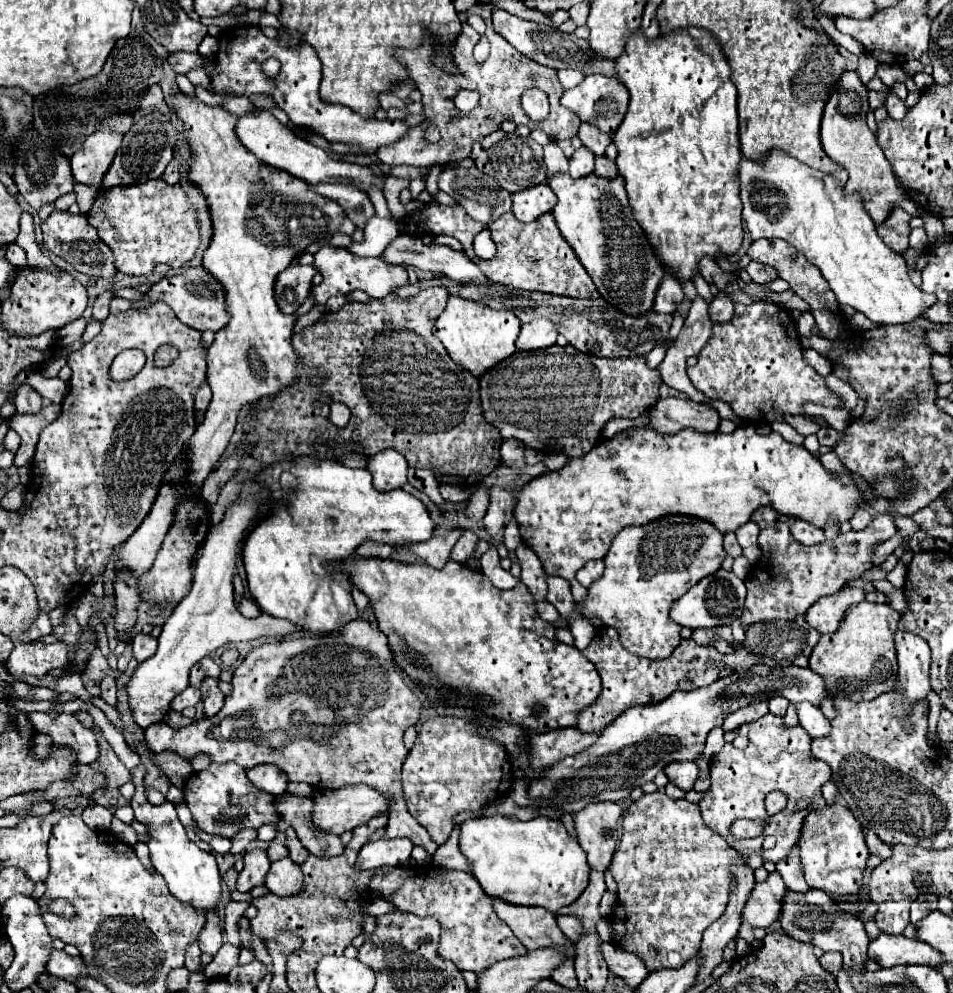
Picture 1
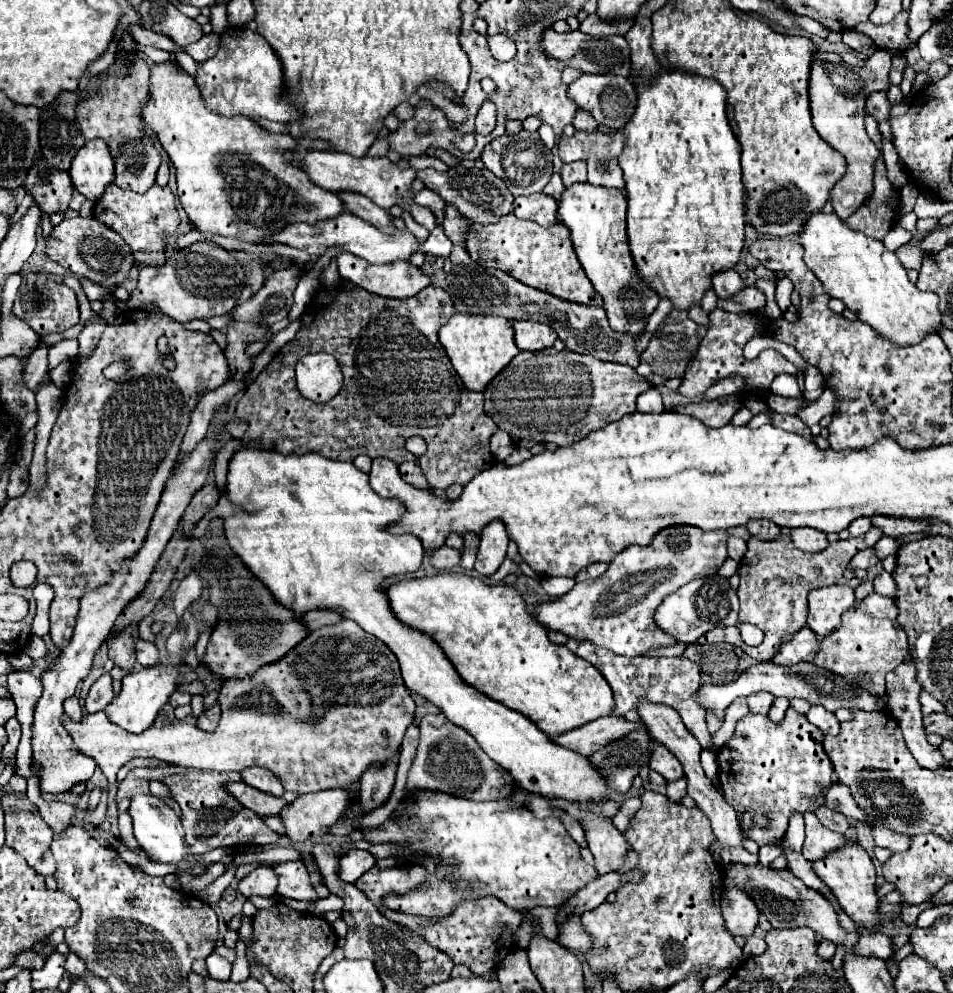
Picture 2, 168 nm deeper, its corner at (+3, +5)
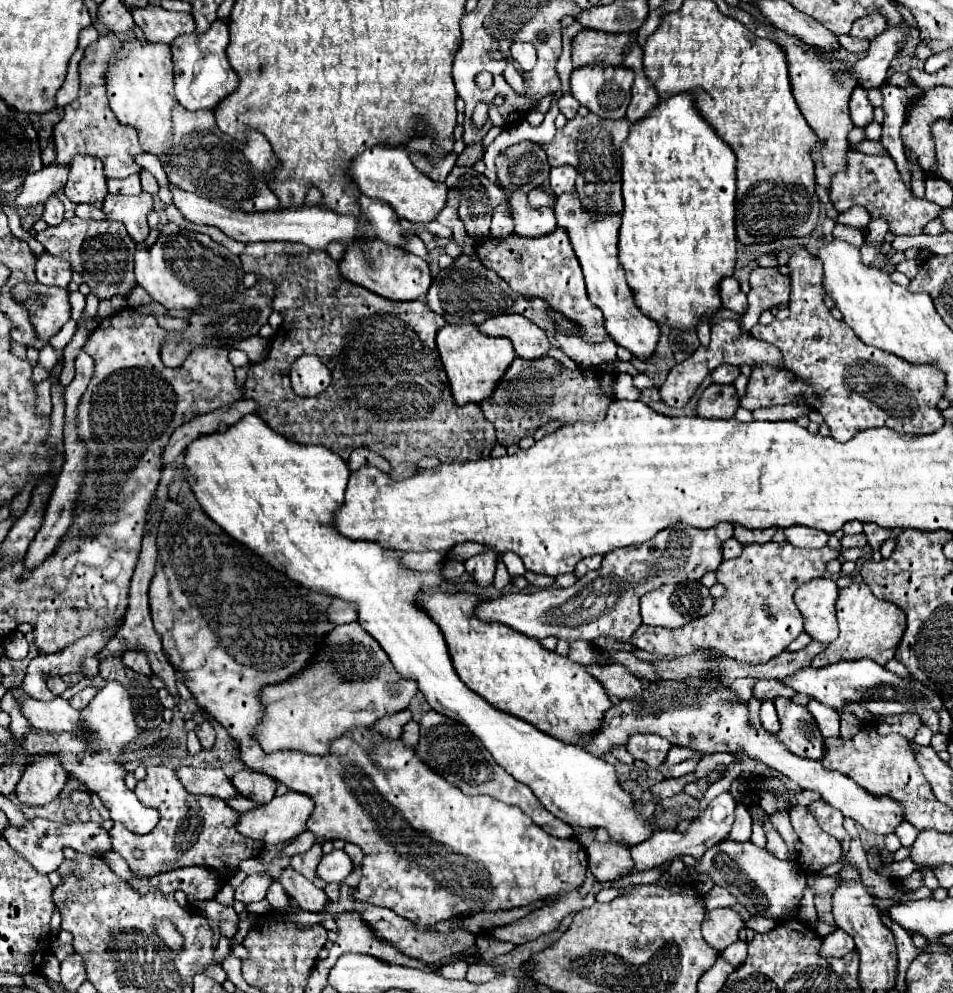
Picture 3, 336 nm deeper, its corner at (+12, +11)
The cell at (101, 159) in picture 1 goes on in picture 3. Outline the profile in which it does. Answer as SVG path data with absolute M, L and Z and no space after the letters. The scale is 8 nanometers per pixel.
M76 156L70 162L70 176L64 186L64 194L74 204L102 206L108 196L102 162L92 156Z

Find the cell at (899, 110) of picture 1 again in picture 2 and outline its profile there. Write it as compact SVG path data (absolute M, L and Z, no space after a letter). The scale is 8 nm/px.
M873 92L867 98L867 112L875 118L875 120L887 120L891 114L891 102L887 98L885 92Z

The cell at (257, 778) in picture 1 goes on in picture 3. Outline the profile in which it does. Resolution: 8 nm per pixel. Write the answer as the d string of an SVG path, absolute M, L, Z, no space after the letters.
M248 768L240 770L232 778L232 784L238 790L238 794L242 794L244 798L250 798L258 804L270 802L274 798L274 792L276 792L276 782L270 776L248 770Z

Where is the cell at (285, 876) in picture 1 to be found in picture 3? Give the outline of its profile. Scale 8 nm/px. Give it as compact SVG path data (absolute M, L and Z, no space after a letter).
M286 868L284 874L282 874L282 878L278 882L284 886L286 894L292 896L298 902L298 906L302 910L322 912L326 908L326 904L328 904L326 892L320 890L320 888L316 888L310 880L306 880L302 874L294 872L292 868Z

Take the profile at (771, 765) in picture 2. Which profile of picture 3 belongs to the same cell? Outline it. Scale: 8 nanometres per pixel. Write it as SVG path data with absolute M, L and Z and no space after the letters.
M774 698L774 704L782 726L776 734L778 740L802 758L820 760L824 756L824 738L806 706L794 704L790 698Z

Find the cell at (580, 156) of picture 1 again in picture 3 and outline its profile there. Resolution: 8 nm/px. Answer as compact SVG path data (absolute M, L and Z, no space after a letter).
M556 166L550 172L550 188L552 192L558 194L566 194L570 190L574 190L574 182L576 182L576 170L572 166Z

